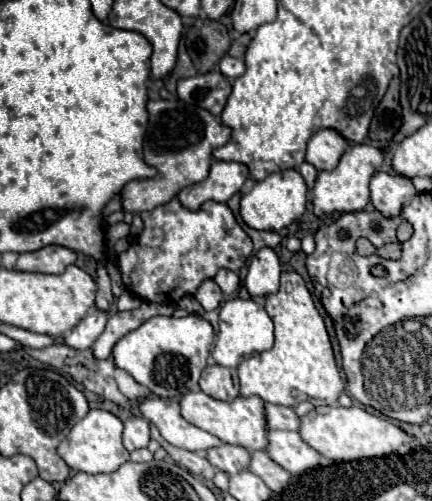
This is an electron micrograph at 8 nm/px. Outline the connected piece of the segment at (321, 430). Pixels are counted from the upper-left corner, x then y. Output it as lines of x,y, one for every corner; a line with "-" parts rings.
343,406
313,408
311,412
307,412
301,418
299,436
303,438
305,444
309,444
321,456
325,456
333,462
351,462
351,460
361,460
361,458
387,456
393,450
397,450
401,444
411,440
409,434
405,434
401,428
397,428
389,420
373,416
359,406
351,406
351,408
343,408

